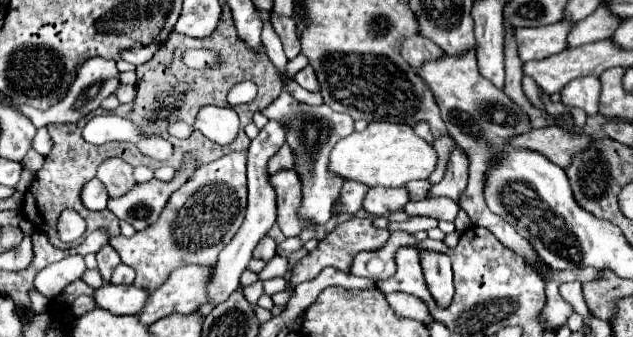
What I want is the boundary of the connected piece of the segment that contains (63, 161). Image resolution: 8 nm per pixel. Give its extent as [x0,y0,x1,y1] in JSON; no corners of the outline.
[23,114,155,248]

